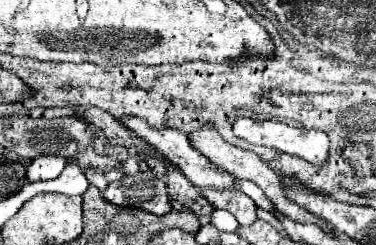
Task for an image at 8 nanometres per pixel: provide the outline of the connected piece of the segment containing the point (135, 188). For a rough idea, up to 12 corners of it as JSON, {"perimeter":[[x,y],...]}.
{"perimeter":[[152,171],[124,175],[102,193],[116,205],[166,215],[166,183]]}

